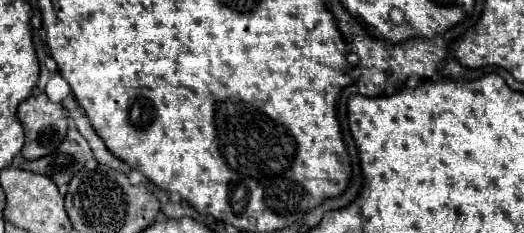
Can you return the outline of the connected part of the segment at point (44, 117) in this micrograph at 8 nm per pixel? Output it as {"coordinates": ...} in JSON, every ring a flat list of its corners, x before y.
{"coordinates":[[46,93,22,101,18,107,18,119,28,131,22,149,24,159,38,159,52,153,66,137,66,111,60,103,52,103]]}

